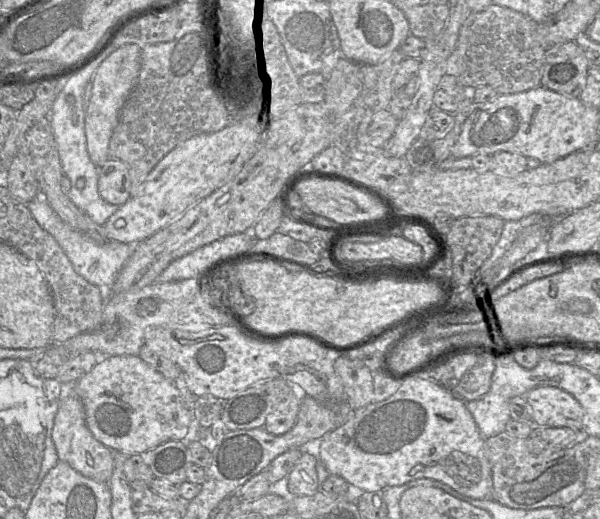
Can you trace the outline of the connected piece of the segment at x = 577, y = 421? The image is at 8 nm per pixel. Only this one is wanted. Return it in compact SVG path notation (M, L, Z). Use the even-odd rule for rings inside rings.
M544 386L528 391L523 397L530 407L534 426L569 427L582 431L584 410L579 401L570 393L556 387Z

